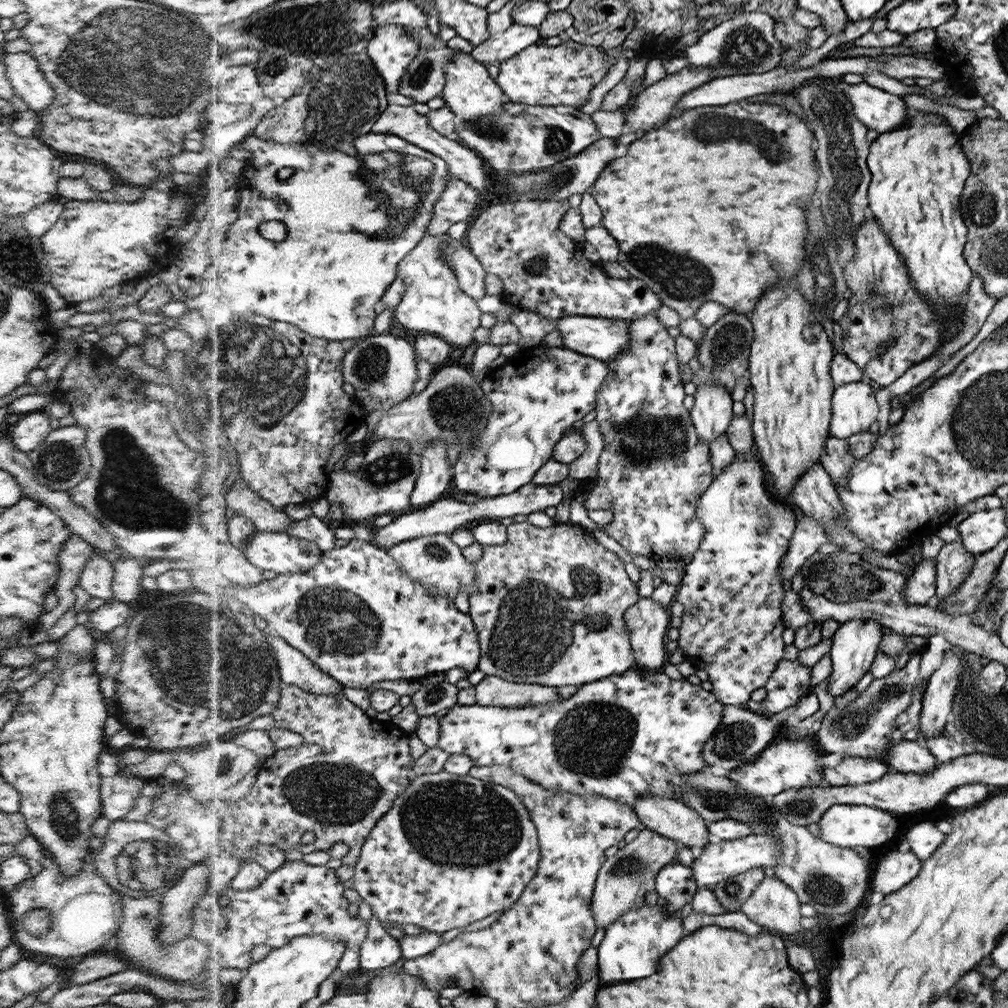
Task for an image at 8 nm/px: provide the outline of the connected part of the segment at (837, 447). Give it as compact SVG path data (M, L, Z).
M833 435L828 437L819 462L829 471L836 487L845 482L855 461L856 458L850 452L846 439L834 438Z

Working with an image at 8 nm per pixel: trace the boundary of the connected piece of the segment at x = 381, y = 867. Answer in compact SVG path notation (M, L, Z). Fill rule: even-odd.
M438 772L438 774L426 774L413 778L409 789L397 798L395 807L386 813L386 816L377 824L377 828L369 836L363 850L361 861L357 864L354 888L372 906L373 912L383 923L392 923L394 926L402 928L408 924L415 924L424 929L434 932L444 933L454 930L454 928L465 927L473 922L478 922L490 914L497 912L502 914L508 910L526 885L534 878L540 860L540 849L537 839L535 824L530 818L525 803L521 801L519 795L510 790L509 787L500 786L498 783L486 782L467 776L458 776L450 772Z

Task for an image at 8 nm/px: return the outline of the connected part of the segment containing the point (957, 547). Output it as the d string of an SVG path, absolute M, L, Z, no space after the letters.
M961 541L946 543L934 559L937 566L937 594L933 605L940 610L947 610L949 596L963 585L970 575L977 556L968 553Z

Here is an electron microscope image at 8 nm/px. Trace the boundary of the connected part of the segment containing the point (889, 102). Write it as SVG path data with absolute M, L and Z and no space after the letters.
M837 80L836 90L848 97L857 119L879 134L896 130L908 121L906 104L900 100L901 96L892 96L865 81L852 85Z

